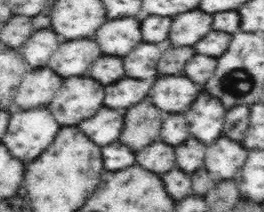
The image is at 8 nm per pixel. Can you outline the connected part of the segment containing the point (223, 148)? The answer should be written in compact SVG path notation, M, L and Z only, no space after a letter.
M221 137L213 145L207 147L205 157L205 169L209 173L217 173L218 181L229 180L235 177L235 173L245 165L247 149L243 149L239 143Z

